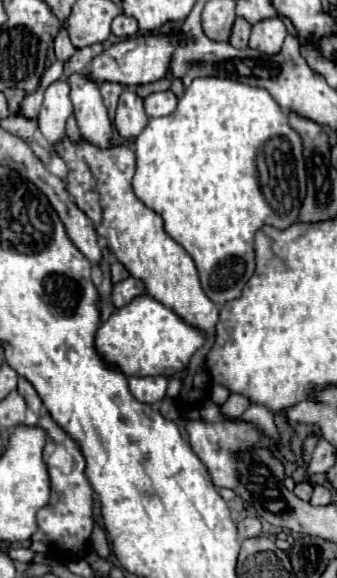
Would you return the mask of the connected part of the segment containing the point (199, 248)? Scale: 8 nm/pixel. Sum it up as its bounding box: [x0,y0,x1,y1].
[133,77,305,305]

